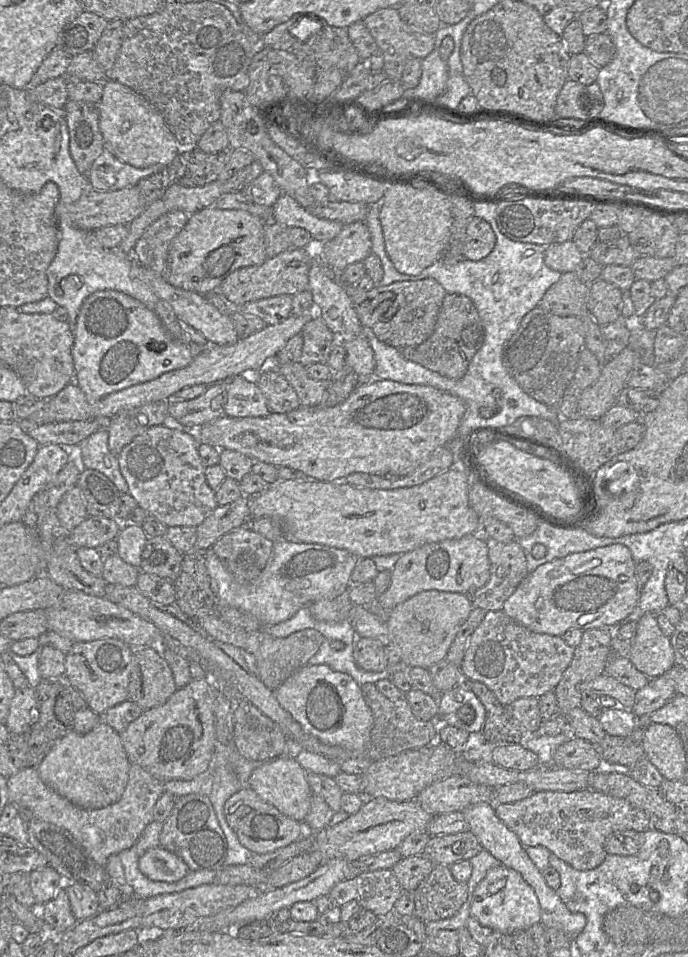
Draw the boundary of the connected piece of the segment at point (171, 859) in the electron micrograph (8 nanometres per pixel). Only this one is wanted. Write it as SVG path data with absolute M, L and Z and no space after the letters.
M160 845L147 850L139 858L139 869L151 880L169 883L180 880L190 872L179 856Z

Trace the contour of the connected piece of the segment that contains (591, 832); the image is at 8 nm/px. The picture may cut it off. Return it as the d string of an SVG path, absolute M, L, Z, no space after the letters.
M592 790L575 792L543 791L535 792L529 797L507 804L496 804L495 814L514 832L524 847L543 846L559 859L579 871L598 867L607 857L604 845L609 836L619 831L634 830L643 833L651 828L649 817L644 811L629 802Z

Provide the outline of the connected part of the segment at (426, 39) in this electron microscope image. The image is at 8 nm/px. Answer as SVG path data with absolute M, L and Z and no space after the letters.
M388 7L375 11L363 19L364 24L374 37L384 56L383 70L394 80L401 81L405 62L408 58L424 59L435 48L435 35L420 33L402 20L397 7Z

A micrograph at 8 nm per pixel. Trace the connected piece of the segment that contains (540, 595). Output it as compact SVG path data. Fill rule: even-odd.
M612 544L585 552L572 553L537 567L529 573L515 592L504 602L502 611L525 628L542 634L562 637L569 629L616 629L636 607L641 590L635 576L636 562L629 548Z

